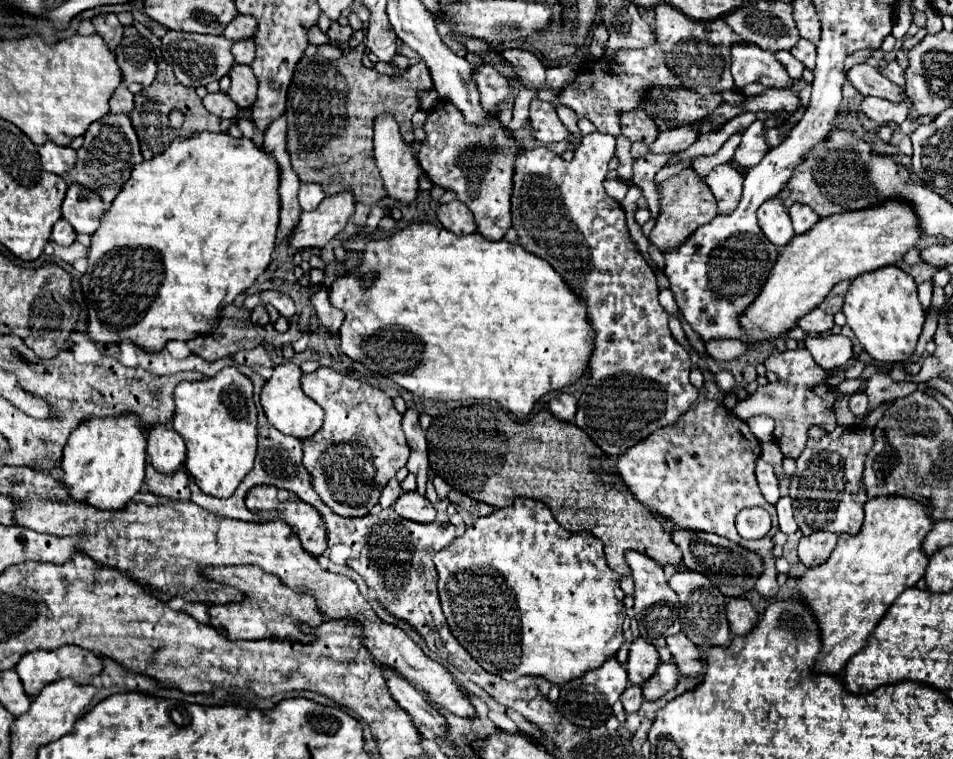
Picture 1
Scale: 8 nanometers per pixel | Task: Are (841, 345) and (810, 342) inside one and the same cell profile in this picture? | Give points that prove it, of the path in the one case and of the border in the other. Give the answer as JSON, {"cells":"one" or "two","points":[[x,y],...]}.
{"cells":"one","points":[[826,347]]}

